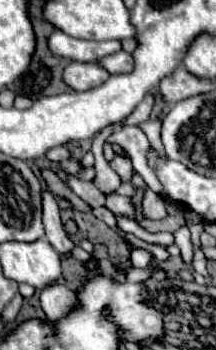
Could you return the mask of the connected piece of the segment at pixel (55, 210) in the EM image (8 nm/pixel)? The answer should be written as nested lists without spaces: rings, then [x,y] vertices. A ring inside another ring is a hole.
[[[43,190],[41,198],[43,198],[43,224],[45,224],[47,240],[51,242],[51,246],[57,252],[71,252],[73,242],[69,240],[69,236],[63,230],[63,224],[61,224],[61,218],[59,218],[59,206],[57,206],[55,196],[49,190]]]

